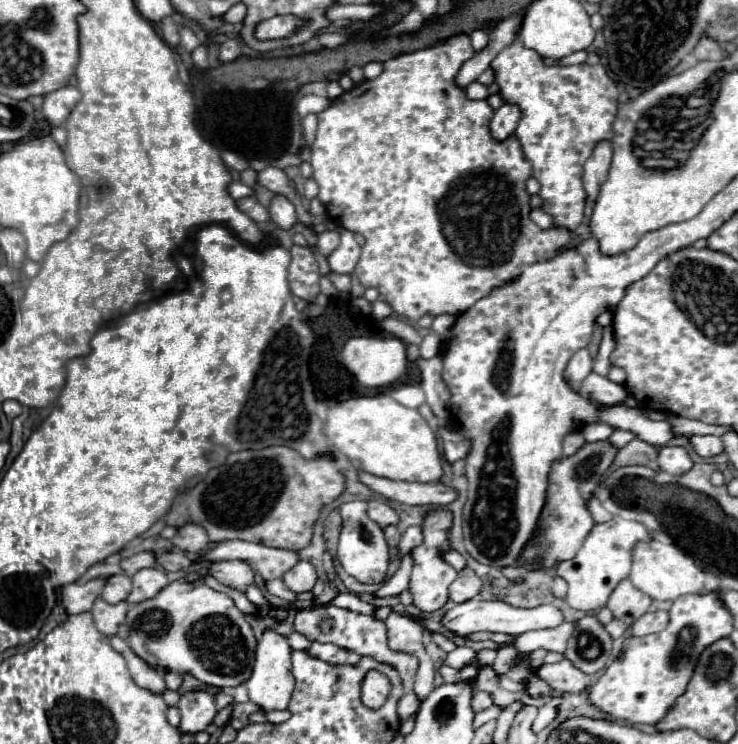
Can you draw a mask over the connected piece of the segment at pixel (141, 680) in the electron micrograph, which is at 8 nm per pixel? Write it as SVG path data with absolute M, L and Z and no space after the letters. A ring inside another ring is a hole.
M118 635L110 637L110 643L112 643L112 647L114 647L118 653L124 655L124 659L126 659L126 663L128 663L128 671L130 671L132 679L134 679L140 687L150 689L150 691L154 691L154 693L162 693L162 691L164 691L166 683L164 683L164 677L162 677L160 671L156 671L156 669L150 667L144 659L140 659L140 657L130 649L130 645L128 645L124 639L120 639Z

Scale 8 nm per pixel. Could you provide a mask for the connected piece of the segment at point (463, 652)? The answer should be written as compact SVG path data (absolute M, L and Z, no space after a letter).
M456 647L452 653L448 653L446 663L448 663L450 667L460 669L462 665L476 661L476 657L478 657L478 651L476 651L476 649L470 649L470 647Z

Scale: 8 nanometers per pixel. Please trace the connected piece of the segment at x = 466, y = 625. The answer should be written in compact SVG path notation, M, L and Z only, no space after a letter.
M470 599L470 601L458 603L452 609L448 609L444 613L444 617L442 617L442 625L448 631L452 631L452 633L456 633L460 637L468 637L470 633L476 633L476 631L522 635L522 633L532 631L532 629L556 627L562 621L564 621L564 617L554 605L540 605L536 609L518 609L518 607L512 607L512 605L502 603L502 601L482 601L482 599Z

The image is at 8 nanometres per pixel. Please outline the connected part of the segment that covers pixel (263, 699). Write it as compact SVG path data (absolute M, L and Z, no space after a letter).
M266 629L262 637L258 639L258 649L256 649L256 663L252 677L246 681L250 701L260 705L264 711L274 711L274 709L286 709L288 701L294 691L294 677L290 673L292 667L292 647L288 645L288 639L284 635L278 635L272 629Z

